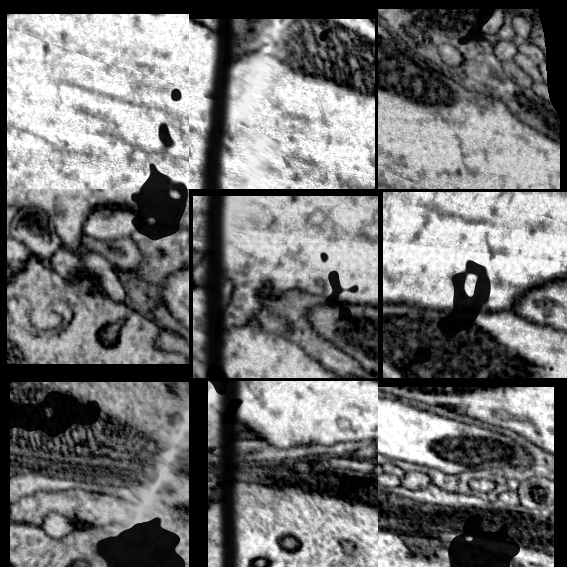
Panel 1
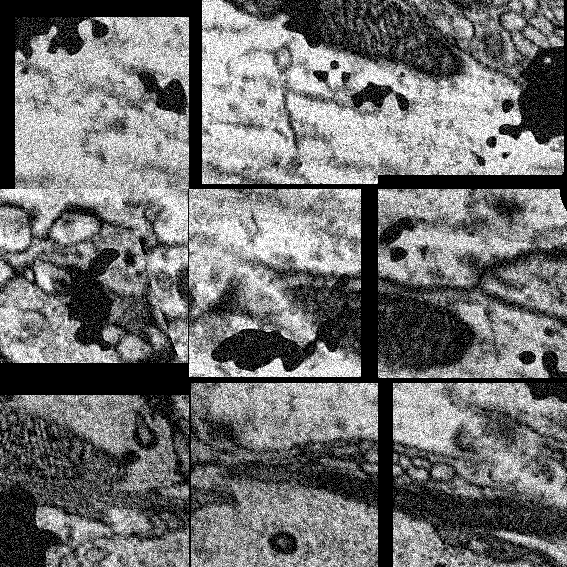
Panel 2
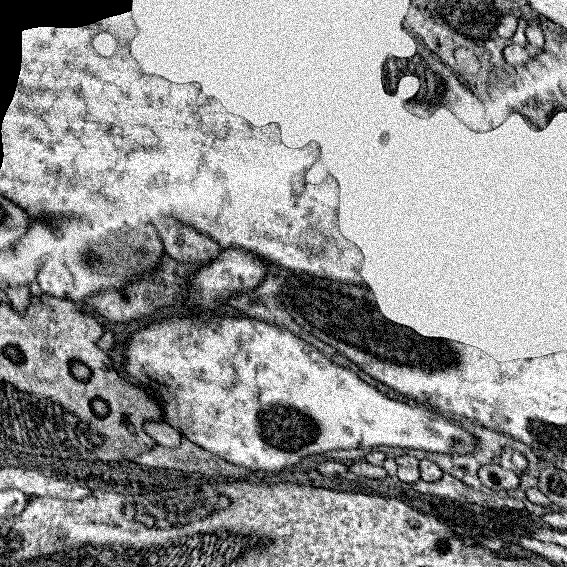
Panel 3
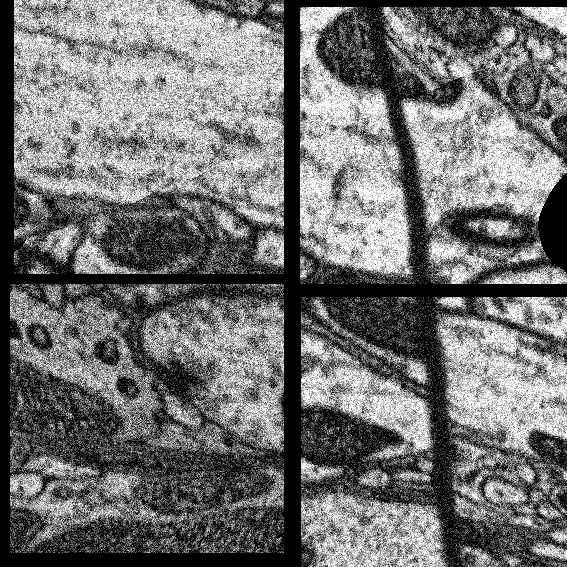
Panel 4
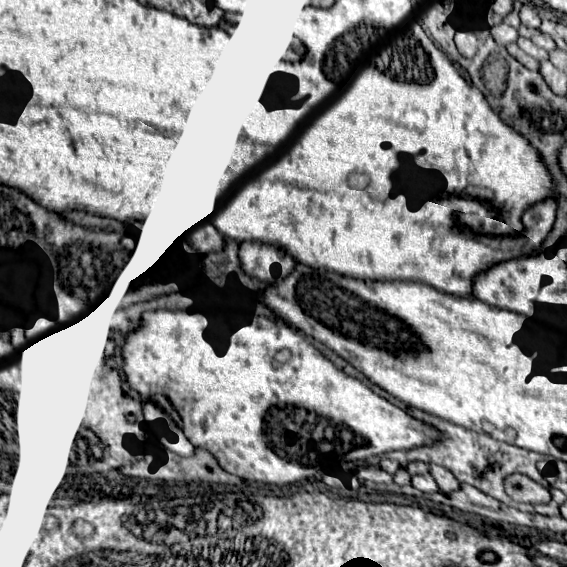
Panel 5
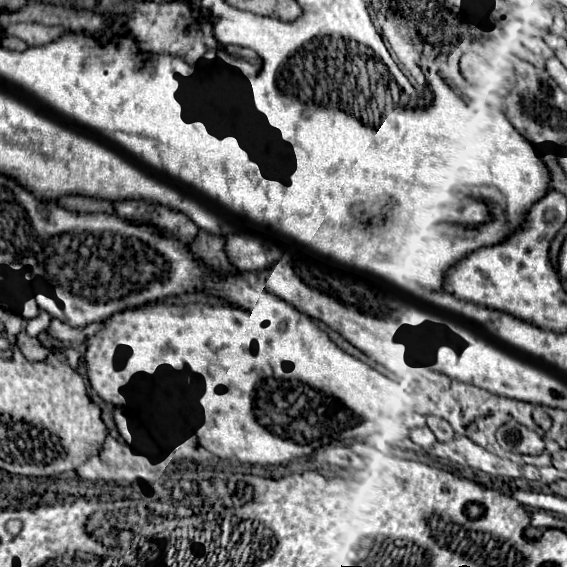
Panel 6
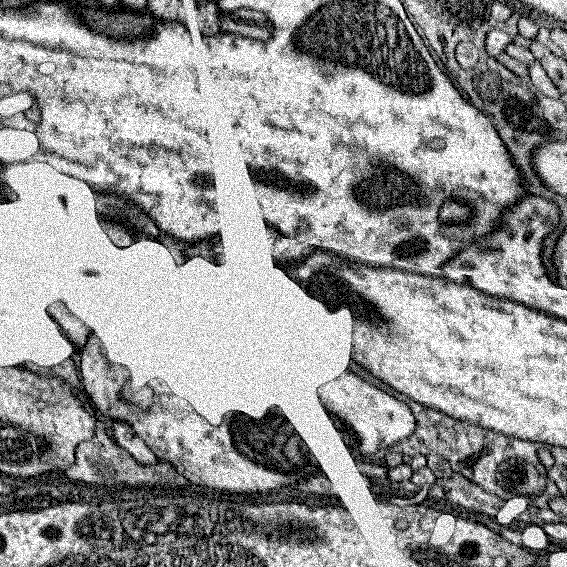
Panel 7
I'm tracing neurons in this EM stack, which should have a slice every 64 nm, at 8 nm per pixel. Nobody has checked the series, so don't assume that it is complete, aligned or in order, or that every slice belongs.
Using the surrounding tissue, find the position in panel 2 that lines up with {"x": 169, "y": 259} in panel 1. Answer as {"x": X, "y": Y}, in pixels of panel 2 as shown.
{"x": 138, "y": 263}

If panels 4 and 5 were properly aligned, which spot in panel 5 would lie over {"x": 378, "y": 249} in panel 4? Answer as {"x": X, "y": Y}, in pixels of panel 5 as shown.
{"x": 344, "y": 250}

